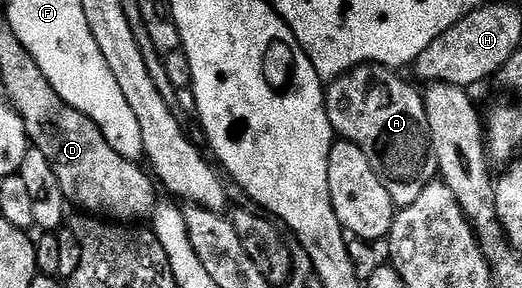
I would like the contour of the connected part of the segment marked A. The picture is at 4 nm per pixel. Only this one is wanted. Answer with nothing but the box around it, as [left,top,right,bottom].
[325,66,439,208]

